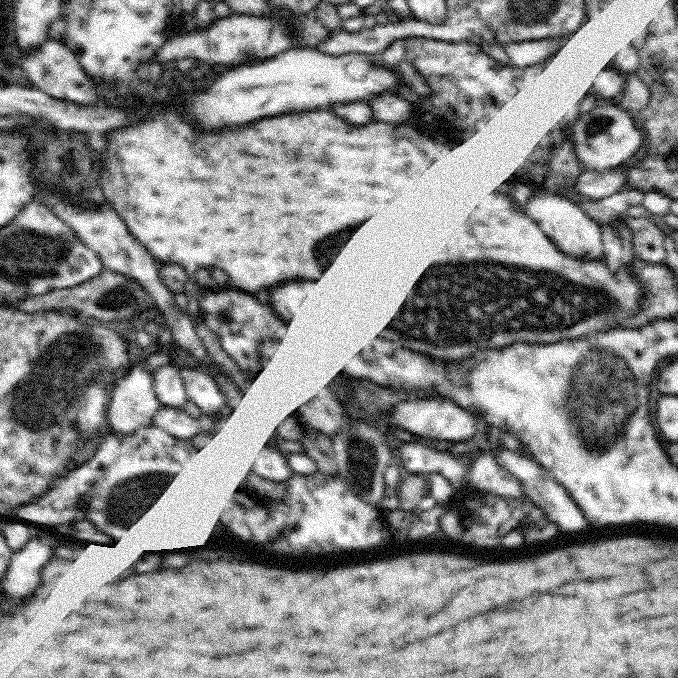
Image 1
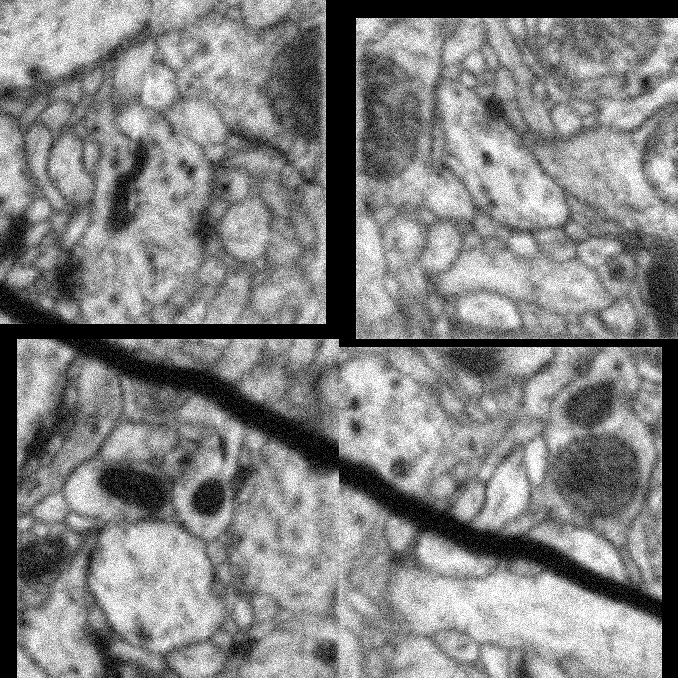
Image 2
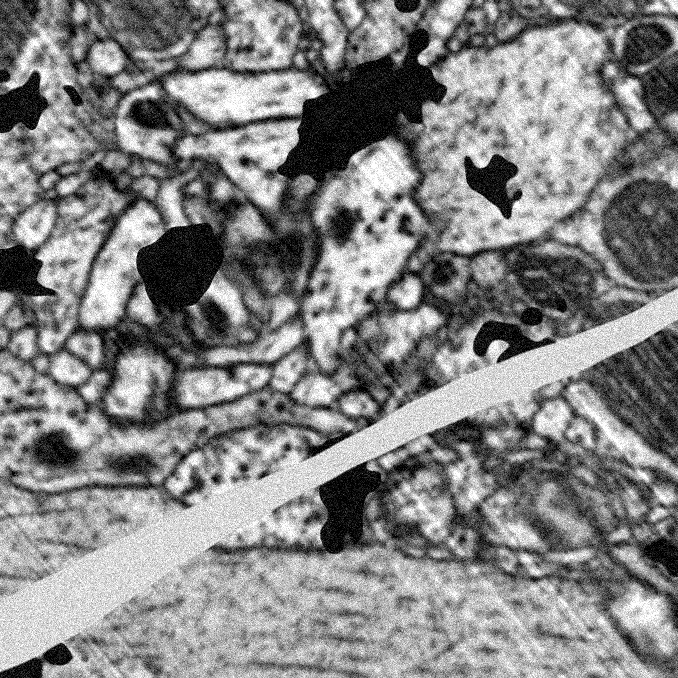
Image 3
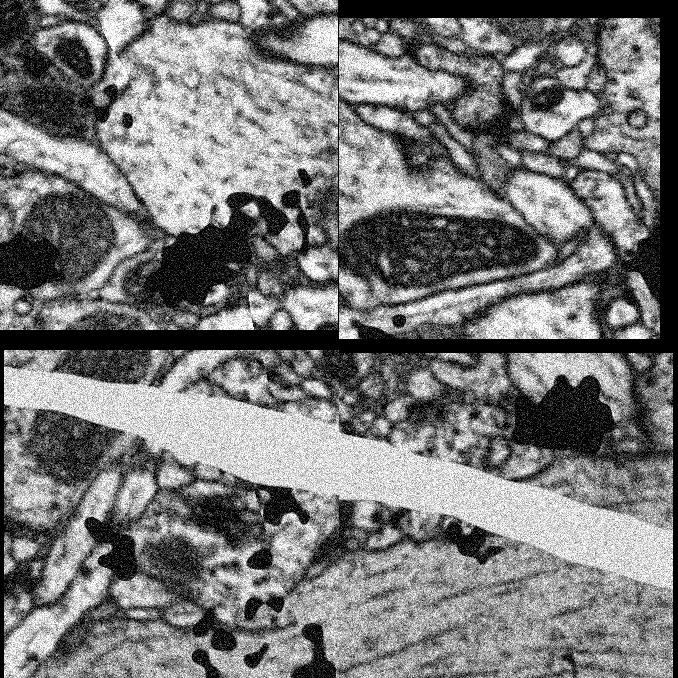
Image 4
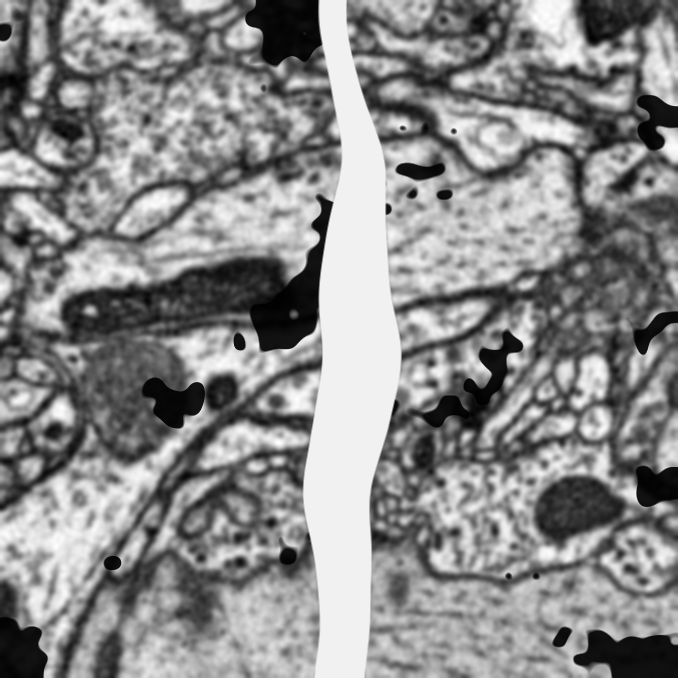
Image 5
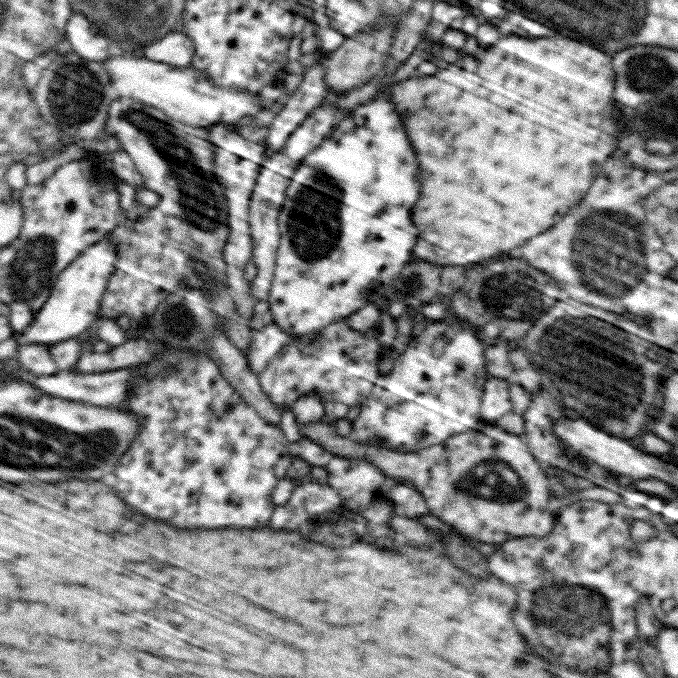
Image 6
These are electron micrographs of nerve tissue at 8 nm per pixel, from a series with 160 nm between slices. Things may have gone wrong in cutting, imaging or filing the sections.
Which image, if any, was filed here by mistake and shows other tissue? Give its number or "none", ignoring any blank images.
2

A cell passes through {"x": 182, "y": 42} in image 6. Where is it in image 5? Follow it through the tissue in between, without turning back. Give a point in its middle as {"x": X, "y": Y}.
{"x": 244, "y": 36}

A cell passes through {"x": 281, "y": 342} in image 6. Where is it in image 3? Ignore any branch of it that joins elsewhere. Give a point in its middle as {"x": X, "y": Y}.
{"x": 286, "y": 372}

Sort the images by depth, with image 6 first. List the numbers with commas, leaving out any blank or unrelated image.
6, 3, 4, 1, 5

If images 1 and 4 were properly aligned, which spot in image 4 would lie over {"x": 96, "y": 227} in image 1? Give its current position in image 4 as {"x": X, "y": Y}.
{"x": 122, "y": 213}

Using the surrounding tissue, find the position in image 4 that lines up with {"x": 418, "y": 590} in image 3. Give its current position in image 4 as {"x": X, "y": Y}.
{"x": 315, "y": 611}

